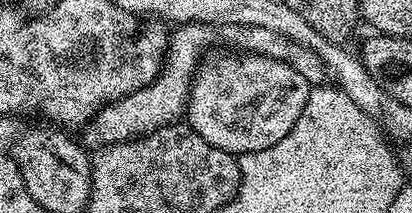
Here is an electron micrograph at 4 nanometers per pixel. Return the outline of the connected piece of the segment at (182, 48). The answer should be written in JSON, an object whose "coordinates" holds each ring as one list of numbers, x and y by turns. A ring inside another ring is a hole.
{"coordinates":[[208,23,181,24,170,36,170,45,166,48,166,62,162,64,161,73,151,83,144,85,144,89,136,89,116,101,103,105,90,118,90,122,81,128,81,142,87,148,101,149,113,143,126,143,130,139,138,138,139,135,147,135,156,129,166,127,170,123,179,122,187,114,190,101,190,87,194,84,194,77,197,75,199,66,204,59,202,54,205,53,206,46,213,41,214,33,216,33,215,28]]}

